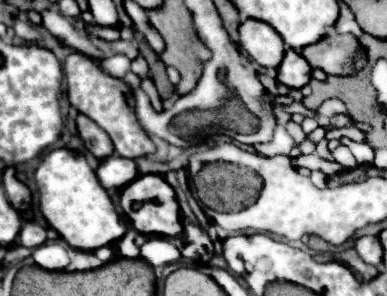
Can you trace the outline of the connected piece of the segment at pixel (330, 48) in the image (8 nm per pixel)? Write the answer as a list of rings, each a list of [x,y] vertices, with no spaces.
[[[331,32],[315,44],[301,50],[301,56],[313,66],[321,68],[325,74],[351,74],[365,66],[367,58],[353,34]]]

